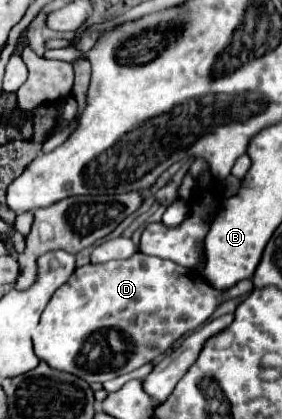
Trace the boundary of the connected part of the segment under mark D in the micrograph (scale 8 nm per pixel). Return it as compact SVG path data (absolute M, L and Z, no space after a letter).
M137 252L135 256L125 258L125 260L87 264L87 266L77 268L71 274L69 282L63 284L53 294L47 308L43 310L43 318L37 330L33 332L35 354L39 356L39 360L45 360L49 366L77 374L89 384L107 382L147 362L153 362L157 356L169 350L177 338L201 326L223 300L249 294L251 290L253 290L253 282L241 280L223 296L215 294L215 290L207 286L205 278L199 272L189 270L169 260L147 256L143 252Z

